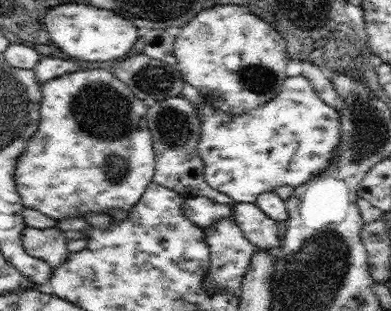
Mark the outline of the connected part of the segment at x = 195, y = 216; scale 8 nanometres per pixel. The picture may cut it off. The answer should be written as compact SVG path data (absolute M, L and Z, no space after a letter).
M187 197L183 212L192 223L198 227L210 227L223 217L233 217L233 204L221 204L214 202L209 197Z

